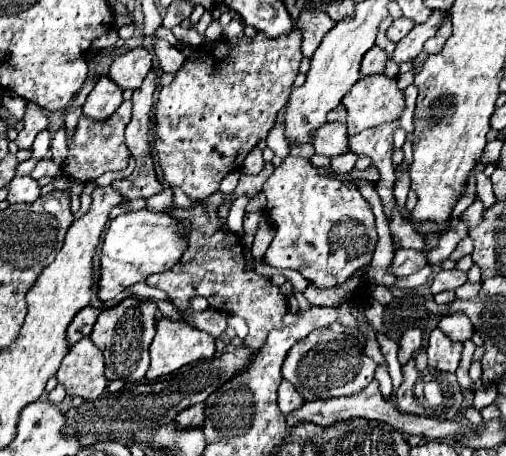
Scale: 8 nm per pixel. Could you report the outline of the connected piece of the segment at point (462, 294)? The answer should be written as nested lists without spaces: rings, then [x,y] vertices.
[[[467,282],[467,284],[463,284],[461,288],[457,288],[455,296],[457,296],[457,300],[471,300],[471,298],[477,296],[477,292],[479,292],[479,284]]]

